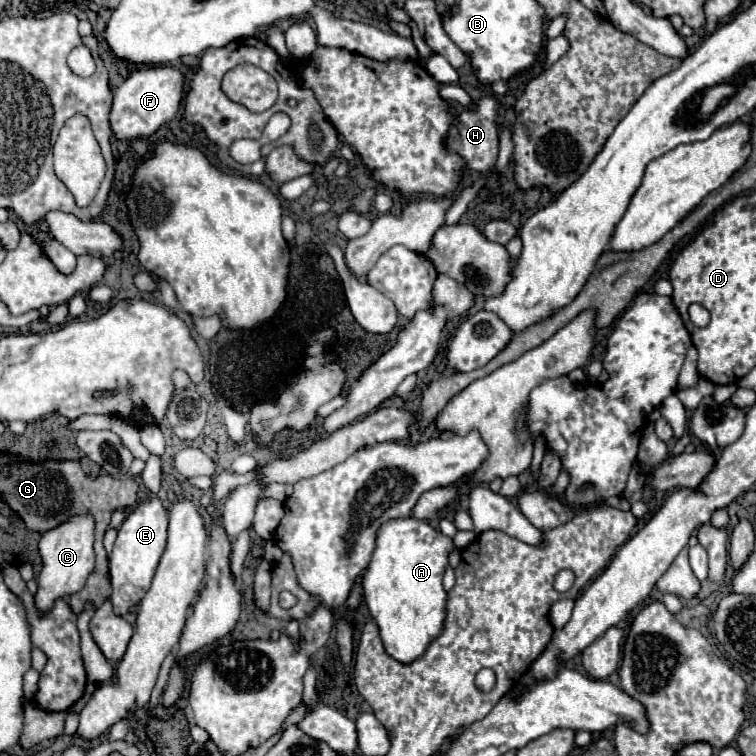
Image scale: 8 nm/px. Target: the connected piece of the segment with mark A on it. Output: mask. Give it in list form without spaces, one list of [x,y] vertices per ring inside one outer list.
[[[402,517],[402,519],[388,519],[376,531],[376,547],[372,551],[372,559],[362,575],[362,589],[364,601],[370,609],[374,621],[378,621],[380,637],[390,657],[400,663],[410,663],[418,659],[430,641],[440,635],[442,623],[446,617],[446,591],[442,587],[444,569],[448,565],[448,553],[454,549],[450,537],[442,535],[440,531],[432,529],[426,521],[416,517]]]

